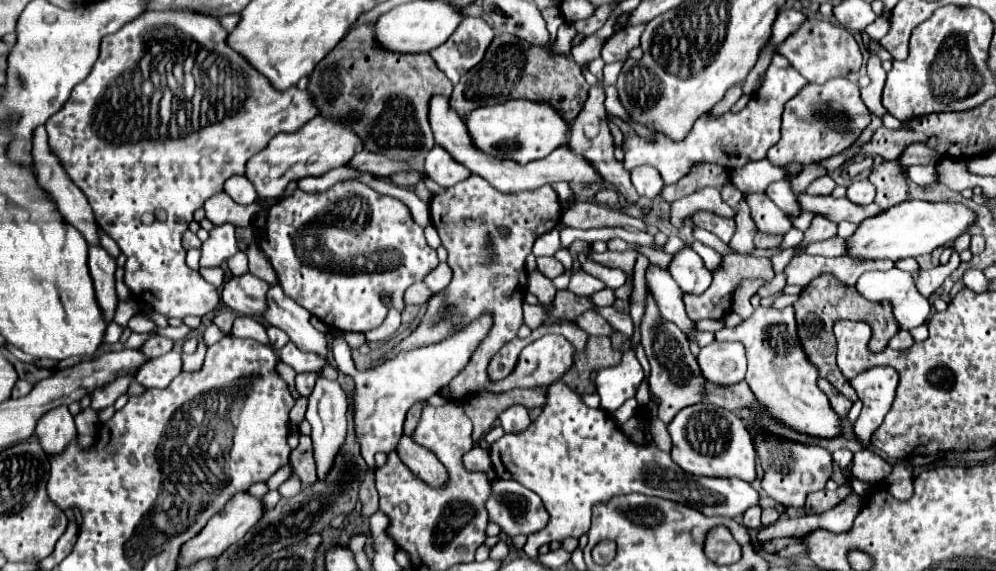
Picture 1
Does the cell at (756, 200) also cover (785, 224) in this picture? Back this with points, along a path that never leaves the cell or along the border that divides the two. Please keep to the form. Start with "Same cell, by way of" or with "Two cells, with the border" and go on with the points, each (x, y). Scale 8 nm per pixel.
Same cell, by way of (763, 210)

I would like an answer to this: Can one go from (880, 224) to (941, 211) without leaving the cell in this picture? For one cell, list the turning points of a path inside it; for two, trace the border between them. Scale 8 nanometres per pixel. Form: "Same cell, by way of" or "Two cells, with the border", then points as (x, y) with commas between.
Same cell, by way of (938, 218)

